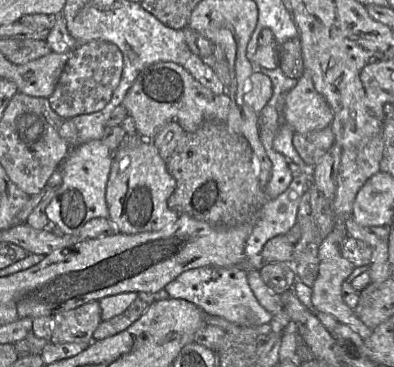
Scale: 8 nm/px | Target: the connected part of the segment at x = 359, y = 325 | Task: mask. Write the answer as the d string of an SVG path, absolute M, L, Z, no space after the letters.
M337 218L337 224L333 231L323 240L319 248L319 271L318 276L312 288L312 304L317 311L321 311L333 316L339 323L350 326L358 335L365 341L372 334L372 329L367 327L356 315L355 311L348 307L343 301L341 296L341 287L343 282L351 275L354 270L353 264L342 255L342 242L345 238L349 237L344 223L339 222Z

